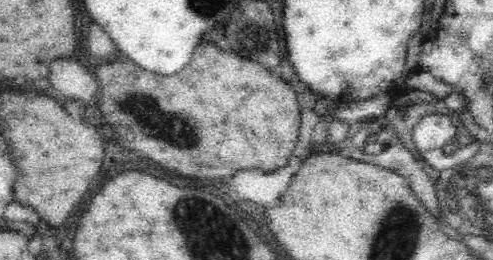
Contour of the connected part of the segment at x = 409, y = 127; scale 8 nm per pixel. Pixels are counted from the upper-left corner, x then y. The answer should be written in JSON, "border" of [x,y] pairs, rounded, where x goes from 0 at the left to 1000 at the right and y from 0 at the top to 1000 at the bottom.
{"border":[[[834,338],[813,369],[799,369],[789,408],[781,431],[787,473],[801,488],[813,554],[830,581],[840,585],[842,573],[834,523],[838,492],[854,454],[878,435],[909,446],[927,500],[927,515],[919,531],[921,546],[903,554],[899,588],[915,596],[945,562],[945,546],[959,542],[959,523],[937,488],[931,431],[903,412],[899,381],[876,358]]]}

